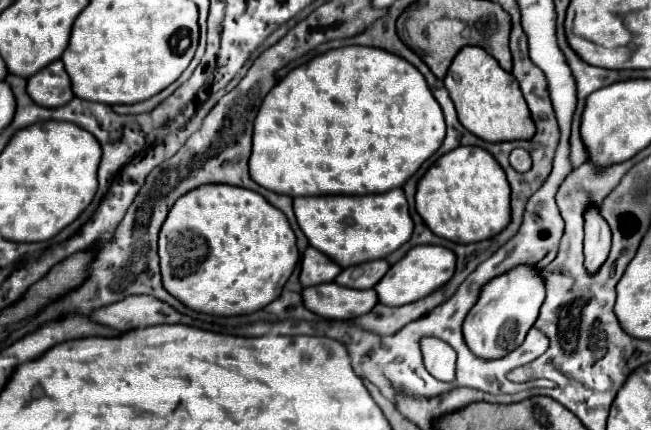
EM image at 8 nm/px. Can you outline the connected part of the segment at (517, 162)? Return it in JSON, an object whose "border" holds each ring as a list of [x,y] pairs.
{"border":[[[515,148],[509,156],[509,162],[511,166],[517,170],[517,172],[527,172],[531,168],[531,154],[525,152],[523,148]]]}

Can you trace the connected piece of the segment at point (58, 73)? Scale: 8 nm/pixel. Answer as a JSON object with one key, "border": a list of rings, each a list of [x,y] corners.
{"border":[[[61,60],[49,64],[47,68],[43,68],[43,72],[31,76],[31,80],[27,80],[27,92],[39,106],[45,108],[59,108],[75,98],[71,80]]]}

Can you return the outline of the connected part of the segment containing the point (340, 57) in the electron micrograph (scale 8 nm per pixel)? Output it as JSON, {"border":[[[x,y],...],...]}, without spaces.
{"border":[[[345,46],[313,58],[289,72],[263,100],[253,132],[251,178],[263,188],[297,196],[367,196],[401,188],[445,140],[443,110],[431,96],[423,74],[387,50]]]}

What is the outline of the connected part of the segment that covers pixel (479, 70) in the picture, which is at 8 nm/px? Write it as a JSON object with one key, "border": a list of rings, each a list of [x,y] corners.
{"border":[[[463,48],[449,66],[443,82],[457,108],[461,124],[475,136],[487,142],[531,140],[535,136],[535,122],[531,120],[531,112],[527,108],[527,102],[523,100],[517,80],[509,72],[505,72],[499,62],[483,48]]]}

